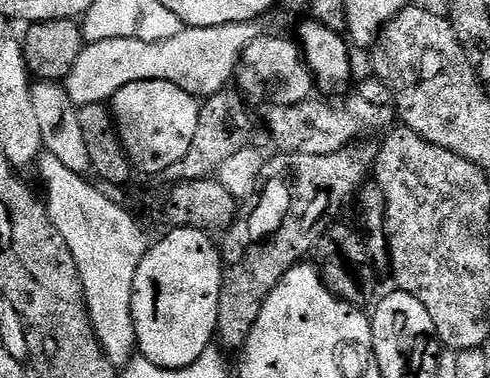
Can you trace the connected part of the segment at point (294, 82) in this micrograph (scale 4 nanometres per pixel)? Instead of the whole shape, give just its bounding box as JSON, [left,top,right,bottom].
[234,33,313,106]

